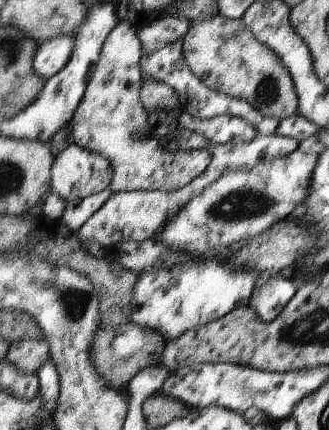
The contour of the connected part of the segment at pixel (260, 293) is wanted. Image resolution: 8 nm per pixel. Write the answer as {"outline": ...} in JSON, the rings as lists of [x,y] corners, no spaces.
{"outline":[[[273,272],[265,273],[253,288],[248,306],[262,322],[272,322],[297,293],[298,286],[294,279],[285,279]]]}

